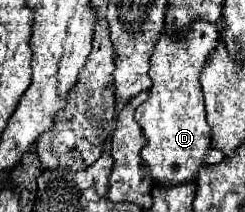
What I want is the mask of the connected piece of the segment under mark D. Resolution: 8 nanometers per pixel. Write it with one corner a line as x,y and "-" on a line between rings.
197,21
191,27
191,31
185,35
161,33
155,53
151,55
149,75
153,79
153,87
149,91
149,99
135,109
135,121
141,125
143,135
147,139
147,145
141,149
141,159
145,161
149,169
149,177
153,185
157,187
197,181
197,173
203,167
213,167
223,161
223,153
217,149
211,149
211,143
209,143
211,129
205,121
205,103
203,103
203,93
201,93
201,83
199,83
199,75
203,73
203,67
207,65
211,53
215,51
217,41
219,41
219,27
215,23

